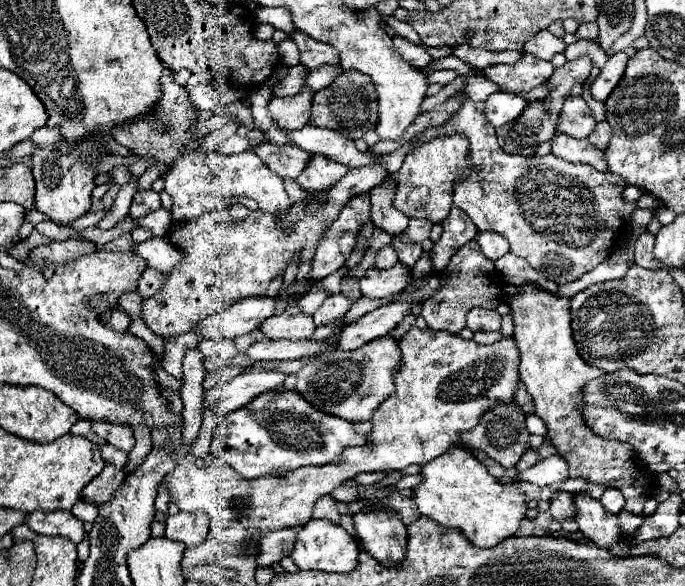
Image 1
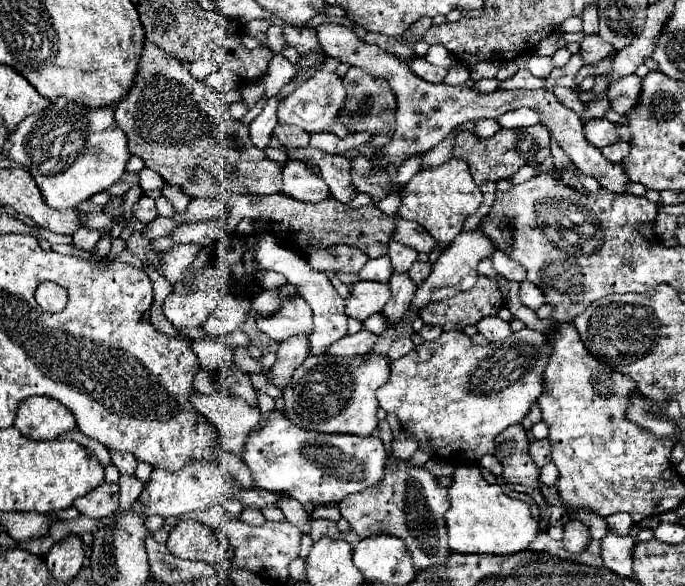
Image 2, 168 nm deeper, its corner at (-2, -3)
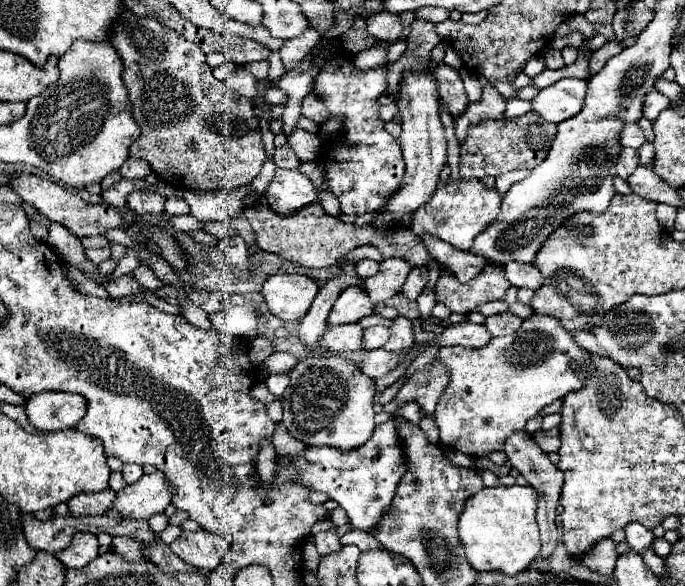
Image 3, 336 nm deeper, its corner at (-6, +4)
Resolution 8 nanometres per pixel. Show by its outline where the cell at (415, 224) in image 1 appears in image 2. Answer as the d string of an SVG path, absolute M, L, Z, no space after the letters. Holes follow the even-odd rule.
M392 242L388 256L392 260L392 272L404 274L416 262L416 256L418 254L414 254L414 250L410 250L408 246L398 246L398 242Z

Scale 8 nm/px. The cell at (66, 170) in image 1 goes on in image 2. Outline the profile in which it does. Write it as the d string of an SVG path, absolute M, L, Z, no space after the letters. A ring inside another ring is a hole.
M64 96L50 102L46 110L24 118L16 126L16 130L8 136L6 142L10 144L2 148L2 154L12 162L22 164L30 172L30 176L36 180L38 188L42 190L46 204L56 210L78 208L80 202L88 200L92 194L108 190L116 180L120 180L120 176L124 174L124 166L130 158L128 138L114 120L114 106L102 106L94 110L80 102L68 100Z

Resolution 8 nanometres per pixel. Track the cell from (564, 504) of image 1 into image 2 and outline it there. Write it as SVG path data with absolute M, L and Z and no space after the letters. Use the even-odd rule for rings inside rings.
M570 520L566 526L564 526L564 538L562 538L562 544L568 552L572 554L580 554L588 548L592 536L588 532L588 528L578 522L578 520Z

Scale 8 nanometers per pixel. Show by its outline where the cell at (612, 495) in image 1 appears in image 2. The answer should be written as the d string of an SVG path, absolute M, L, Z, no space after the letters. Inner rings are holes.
M614 514L614 516L610 516L606 522L608 522L610 530L614 530L614 534L618 534L618 536L630 534L630 530L632 530L632 526L634 526L630 514Z

